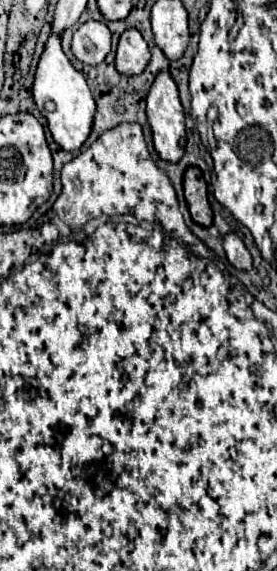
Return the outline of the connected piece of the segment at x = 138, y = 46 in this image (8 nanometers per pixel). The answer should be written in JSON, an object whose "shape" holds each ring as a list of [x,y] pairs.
{"shape":[[[136,28],[126,30],[118,40],[116,70],[124,76],[136,76],[144,72],[150,60],[150,48]]]}

